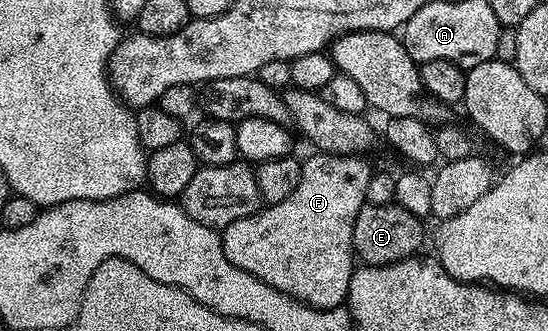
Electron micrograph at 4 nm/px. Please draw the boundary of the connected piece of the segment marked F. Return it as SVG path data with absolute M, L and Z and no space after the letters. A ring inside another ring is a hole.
M318 151L312 155L314 157L304 158L299 187L295 187L287 199L274 205L265 205L243 219L235 219L235 223L220 230L221 242L223 255L227 255L227 259L239 267L239 271L247 271L247 275L263 279L263 283L299 299L304 305L316 309L335 309L344 306L349 296L349 284L355 268L355 219L367 204L367 183L375 169L361 155L345 156Z

